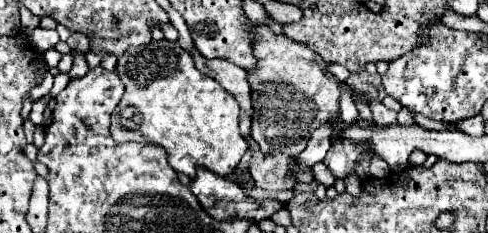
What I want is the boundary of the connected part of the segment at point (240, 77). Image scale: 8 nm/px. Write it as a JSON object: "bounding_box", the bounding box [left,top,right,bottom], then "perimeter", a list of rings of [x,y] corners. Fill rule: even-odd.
{"bounding_box":[191,50,253,138],"perimeter":[[[197,50],[191,52],[197,70],[215,78],[225,90],[229,90],[241,106],[241,134],[251,138],[251,118],[253,118],[253,100],[249,90],[249,76],[243,68],[229,64],[227,60],[207,60]]]}

